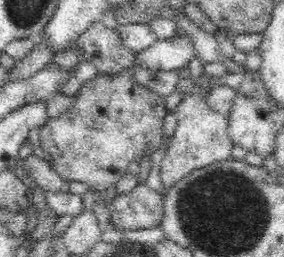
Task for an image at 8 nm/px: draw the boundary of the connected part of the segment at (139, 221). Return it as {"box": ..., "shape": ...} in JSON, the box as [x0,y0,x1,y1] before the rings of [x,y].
{"box":[109,183,163,232],"shape":[[[145,183],[138,184],[138,187],[134,187],[132,191],[117,194],[113,197],[109,210],[110,228],[121,232],[158,228],[162,219],[163,196],[150,189]]]}

